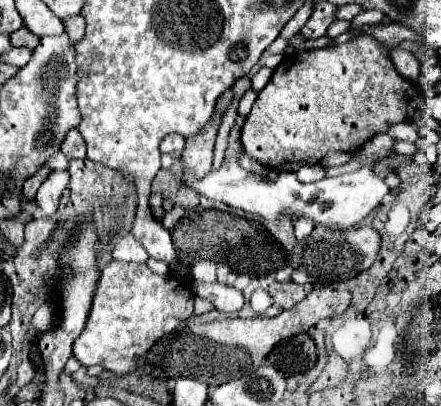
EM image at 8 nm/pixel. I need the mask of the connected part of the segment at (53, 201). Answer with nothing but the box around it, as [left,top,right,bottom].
[36,170,68,216]

